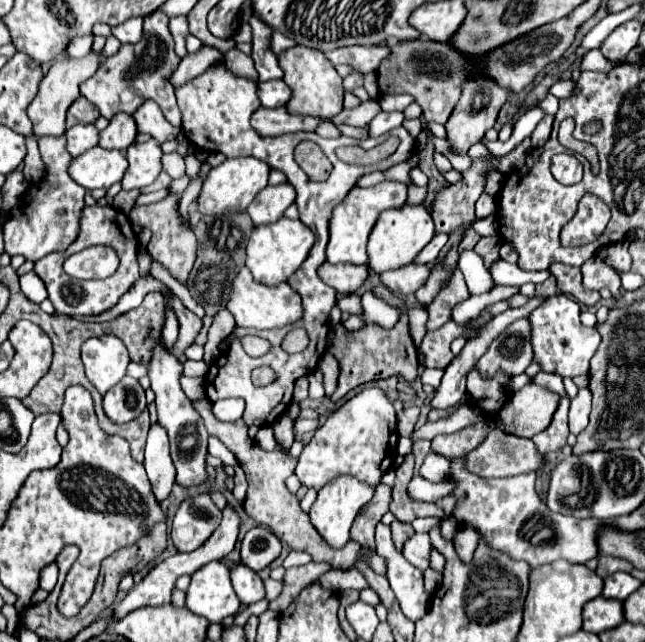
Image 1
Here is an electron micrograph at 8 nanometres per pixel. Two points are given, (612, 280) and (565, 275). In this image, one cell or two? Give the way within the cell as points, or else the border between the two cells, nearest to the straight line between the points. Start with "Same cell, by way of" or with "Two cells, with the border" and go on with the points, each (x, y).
Two cells, with the border (580, 267), (582, 272), (583, 286), (586, 289), (592, 291), (599, 291), (602, 300)

